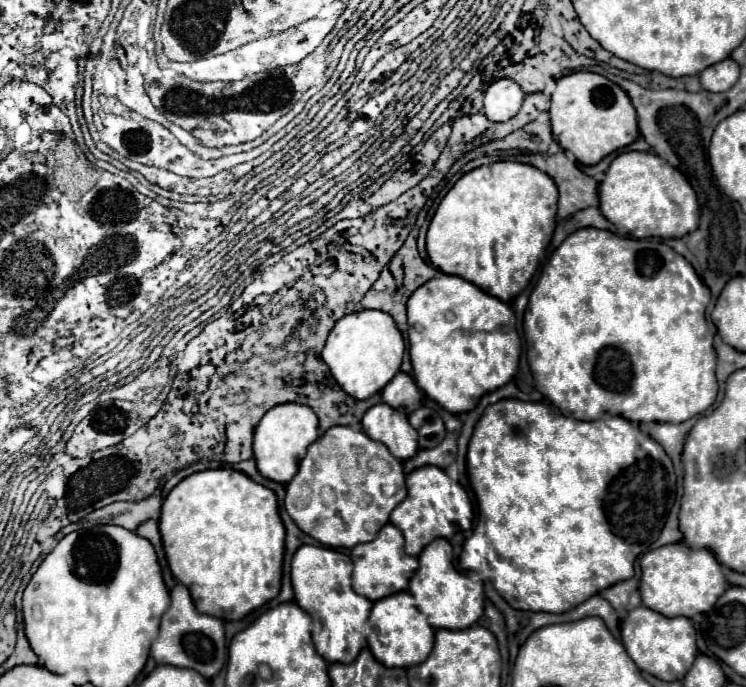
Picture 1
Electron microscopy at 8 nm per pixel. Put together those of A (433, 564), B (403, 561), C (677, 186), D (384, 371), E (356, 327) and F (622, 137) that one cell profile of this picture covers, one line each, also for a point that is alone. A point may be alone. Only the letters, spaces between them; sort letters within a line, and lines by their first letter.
A
B
C
D E
F

